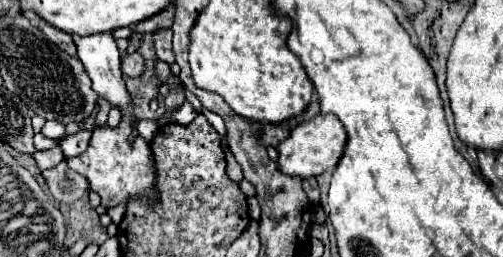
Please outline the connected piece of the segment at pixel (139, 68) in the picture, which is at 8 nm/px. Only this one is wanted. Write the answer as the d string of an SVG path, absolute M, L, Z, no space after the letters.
M135 52L135 54L131 54L131 56L125 56L125 58L121 60L121 70L123 70L123 74L125 74L125 76L133 76L133 78L141 76L141 74L143 74L143 70L145 70L141 54L139 54L139 52Z

